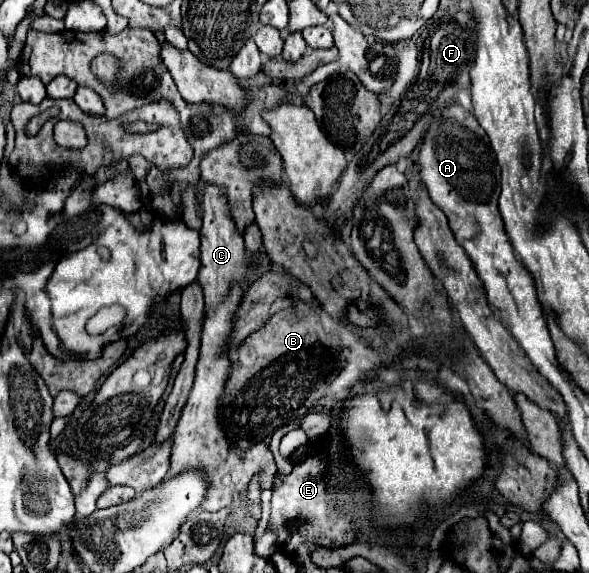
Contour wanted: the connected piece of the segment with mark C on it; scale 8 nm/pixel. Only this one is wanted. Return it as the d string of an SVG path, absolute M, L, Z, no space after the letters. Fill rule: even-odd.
M205 186L203 190L203 228L201 228L201 270L199 270L199 284L205 292L205 308L207 318L203 322L201 332L201 356L197 362L195 384L189 394L189 400L181 412L179 424L173 432L173 446L171 446L171 466L167 478L179 476L187 470L201 470L207 478L207 494L203 498L201 510L217 512L231 504L235 492L247 492L251 478L259 472L261 490L273 486L273 478L277 474L277 466L273 460L271 450L267 444L259 442L251 450L241 452L229 446L219 418L217 406L223 394L223 386L227 382L227 372L231 370L231 362L221 354L223 342L233 328L233 312L239 306L239 298L243 296L245 286L245 272L247 272L247 258L245 258L245 244L243 236L239 234L233 218L229 216L227 196L219 186Z

